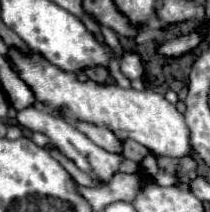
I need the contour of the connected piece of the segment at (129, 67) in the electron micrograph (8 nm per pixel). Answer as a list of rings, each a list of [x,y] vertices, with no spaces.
[[[125,52],[119,60],[121,64],[121,72],[129,78],[129,80],[135,80],[135,78],[143,78],[145,76],[145,68],[141,64],[141,58],[135,54],[135,52]]]

